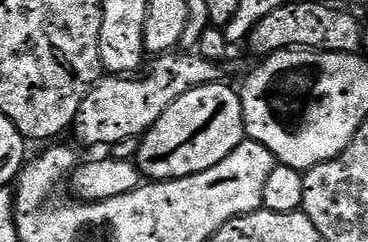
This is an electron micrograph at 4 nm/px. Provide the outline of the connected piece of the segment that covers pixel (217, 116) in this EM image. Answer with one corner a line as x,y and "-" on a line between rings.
225,82
208,84
187,90
187,94
171,102
171,106
159,114
159,122
140,137
135,163
142,177
150,181
178,180
219,166
244,139
243,106
238,89
228,88

